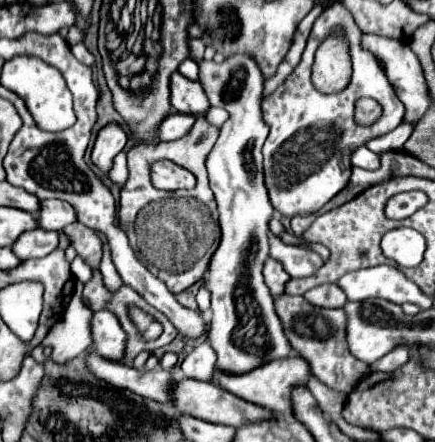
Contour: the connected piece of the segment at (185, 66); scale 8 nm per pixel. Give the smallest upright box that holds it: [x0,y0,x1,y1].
[179,60,199,80]

